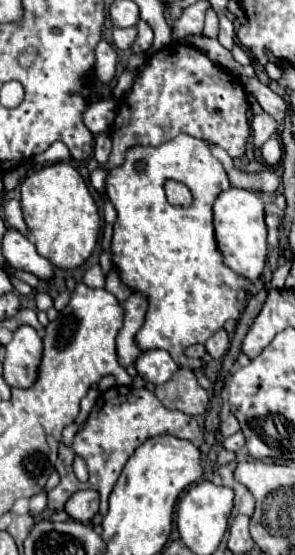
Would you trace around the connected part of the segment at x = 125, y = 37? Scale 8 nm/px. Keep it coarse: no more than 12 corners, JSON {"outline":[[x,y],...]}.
{"outline":[[113,28],[113,42],[121,50],[131,48],[137,28]]}

